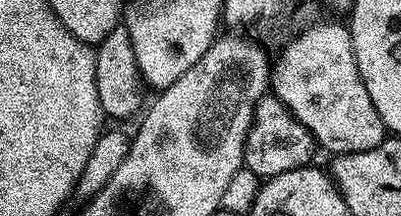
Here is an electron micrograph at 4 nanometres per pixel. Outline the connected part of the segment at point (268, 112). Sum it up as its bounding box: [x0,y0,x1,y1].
[244,93,314,177]

